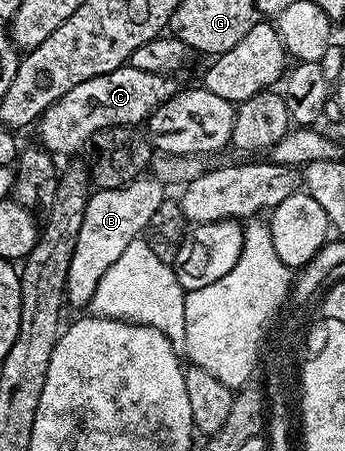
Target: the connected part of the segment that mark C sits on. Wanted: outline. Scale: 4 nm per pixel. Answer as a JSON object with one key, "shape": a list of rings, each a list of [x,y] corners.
{"shape":[[[124,66],[80,82],[42,114],[40,147],[60,158],[68,152],[79,151],[84,144],[86,147],[94,134],[104,128],[144,125],[159,105],[178,92],[179,84],[173,80],[176,79],[159,72]]]}

